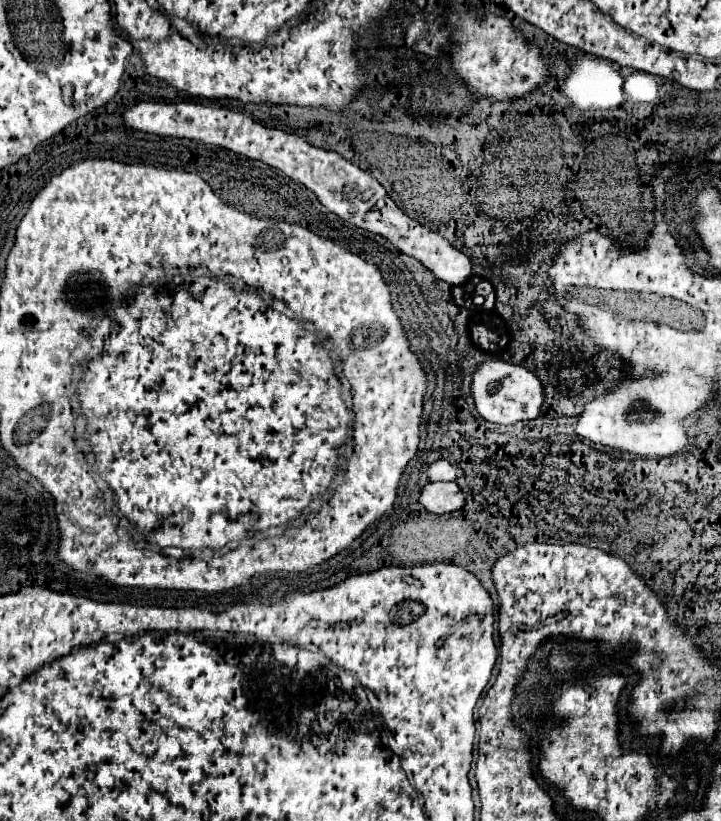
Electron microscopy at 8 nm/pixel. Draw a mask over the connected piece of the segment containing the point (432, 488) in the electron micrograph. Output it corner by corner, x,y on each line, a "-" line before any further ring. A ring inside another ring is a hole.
450,481
450,483
428,483
422,489
420,503
430,511
430,513
452,513
464,507
466,497
460,491
460,487

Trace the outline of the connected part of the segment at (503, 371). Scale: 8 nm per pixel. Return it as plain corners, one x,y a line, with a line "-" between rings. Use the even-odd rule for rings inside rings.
486,361
472,375
472,397
478,413
498,425
514,425
518,421
530,421
542,415
544,403
544,385
542,381
526,367
506,363
506,361

